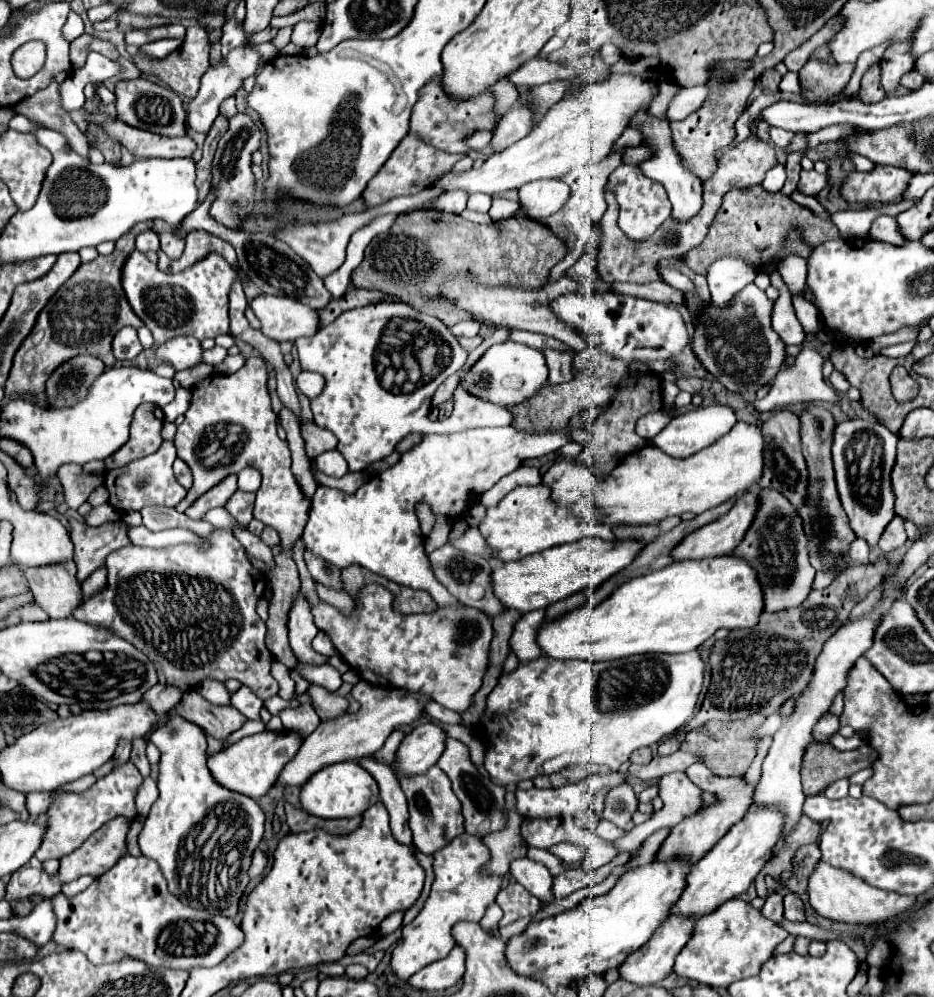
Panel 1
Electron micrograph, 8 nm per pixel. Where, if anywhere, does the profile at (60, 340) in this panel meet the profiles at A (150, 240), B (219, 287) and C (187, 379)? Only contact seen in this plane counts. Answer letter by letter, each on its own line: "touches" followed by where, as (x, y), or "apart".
A: touches (138, 235)
B: touches (125, 292)
C: apart

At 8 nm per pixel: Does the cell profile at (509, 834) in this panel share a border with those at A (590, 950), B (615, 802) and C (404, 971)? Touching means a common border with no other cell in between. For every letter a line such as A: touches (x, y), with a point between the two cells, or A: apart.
A: apart
B: apart
C: touches (489, 860)

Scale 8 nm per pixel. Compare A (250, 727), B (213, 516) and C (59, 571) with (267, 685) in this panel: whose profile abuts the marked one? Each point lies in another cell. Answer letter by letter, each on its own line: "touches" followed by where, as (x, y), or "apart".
A: apart
B: touches (223, 528)
C: touches (77, 606)

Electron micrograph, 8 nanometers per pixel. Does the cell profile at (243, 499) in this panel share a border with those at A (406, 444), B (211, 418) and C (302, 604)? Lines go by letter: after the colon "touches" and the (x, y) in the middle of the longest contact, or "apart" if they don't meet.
A: apart
B: touches (253, 504)
C: apart

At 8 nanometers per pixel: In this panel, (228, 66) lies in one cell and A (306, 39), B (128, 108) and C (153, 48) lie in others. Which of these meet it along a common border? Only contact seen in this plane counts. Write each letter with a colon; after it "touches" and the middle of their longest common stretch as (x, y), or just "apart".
A: apart
B: touches (185, 120)
C: apart

